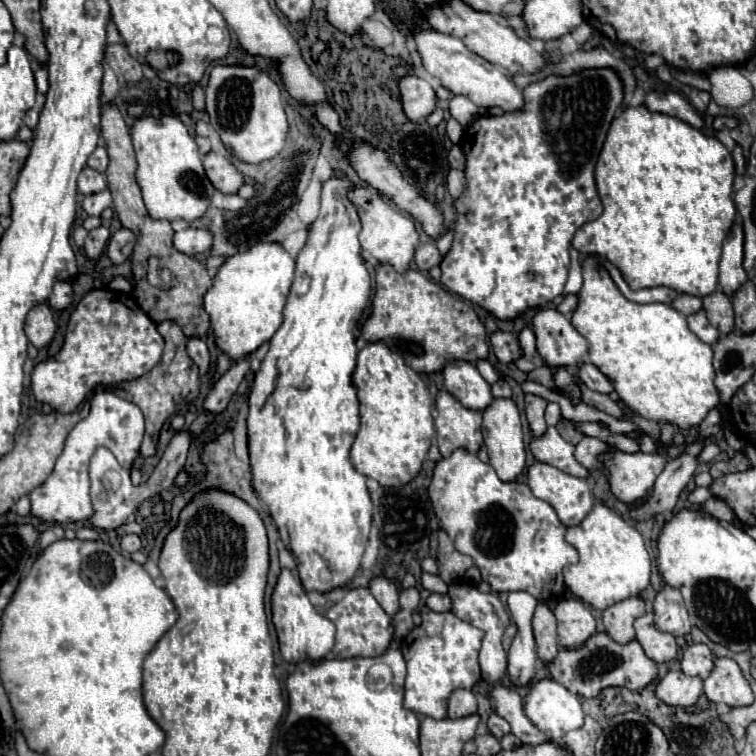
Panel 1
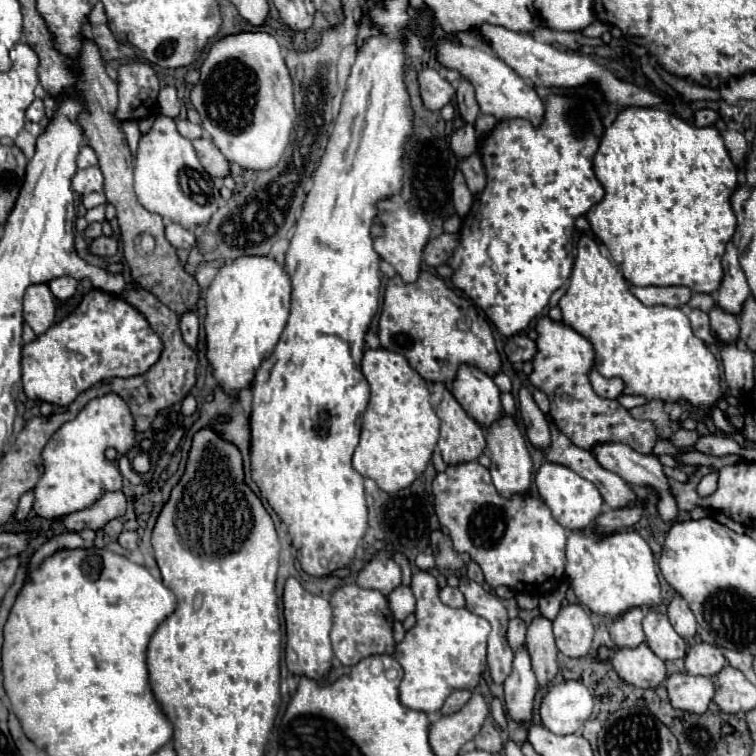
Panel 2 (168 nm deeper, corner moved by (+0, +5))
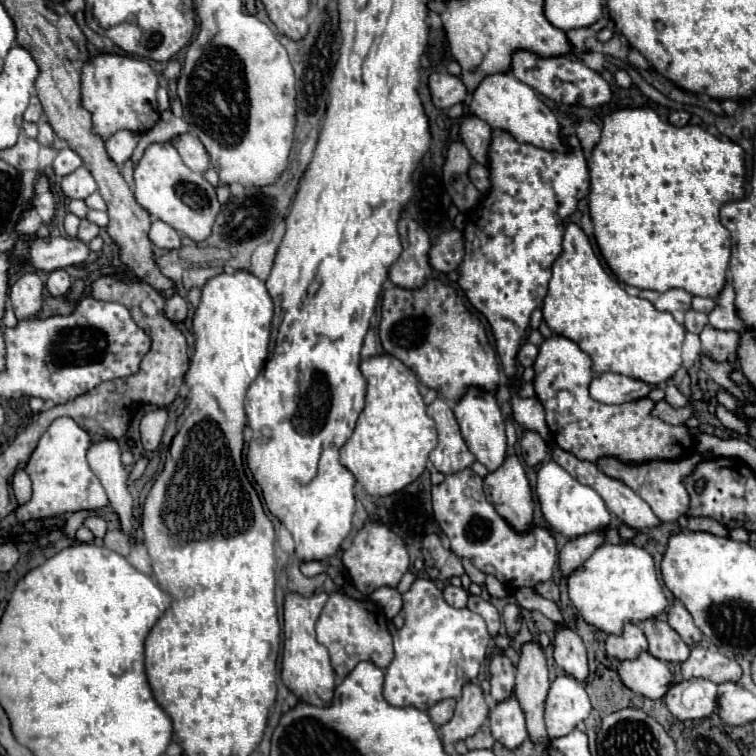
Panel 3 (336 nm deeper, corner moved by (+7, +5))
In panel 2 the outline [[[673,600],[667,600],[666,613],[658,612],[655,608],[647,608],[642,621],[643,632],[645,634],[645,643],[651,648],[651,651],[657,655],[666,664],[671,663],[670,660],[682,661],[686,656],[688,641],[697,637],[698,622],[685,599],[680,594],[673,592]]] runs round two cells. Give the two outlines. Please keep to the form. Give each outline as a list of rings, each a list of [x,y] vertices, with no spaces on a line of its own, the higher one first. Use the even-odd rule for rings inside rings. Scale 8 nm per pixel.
[[[673,592],[673,600],[667,600],[666,616],[675,632],[683,639],[691,641],[697,637],[698,622],[685,599],[680,594]]]
[[[647,608],[642,627],[646,638],[645,643],[666,664],[677,658],[679,661],[684,659],[688,641],[675,632],[666,613],[658,612],[655,608]]]

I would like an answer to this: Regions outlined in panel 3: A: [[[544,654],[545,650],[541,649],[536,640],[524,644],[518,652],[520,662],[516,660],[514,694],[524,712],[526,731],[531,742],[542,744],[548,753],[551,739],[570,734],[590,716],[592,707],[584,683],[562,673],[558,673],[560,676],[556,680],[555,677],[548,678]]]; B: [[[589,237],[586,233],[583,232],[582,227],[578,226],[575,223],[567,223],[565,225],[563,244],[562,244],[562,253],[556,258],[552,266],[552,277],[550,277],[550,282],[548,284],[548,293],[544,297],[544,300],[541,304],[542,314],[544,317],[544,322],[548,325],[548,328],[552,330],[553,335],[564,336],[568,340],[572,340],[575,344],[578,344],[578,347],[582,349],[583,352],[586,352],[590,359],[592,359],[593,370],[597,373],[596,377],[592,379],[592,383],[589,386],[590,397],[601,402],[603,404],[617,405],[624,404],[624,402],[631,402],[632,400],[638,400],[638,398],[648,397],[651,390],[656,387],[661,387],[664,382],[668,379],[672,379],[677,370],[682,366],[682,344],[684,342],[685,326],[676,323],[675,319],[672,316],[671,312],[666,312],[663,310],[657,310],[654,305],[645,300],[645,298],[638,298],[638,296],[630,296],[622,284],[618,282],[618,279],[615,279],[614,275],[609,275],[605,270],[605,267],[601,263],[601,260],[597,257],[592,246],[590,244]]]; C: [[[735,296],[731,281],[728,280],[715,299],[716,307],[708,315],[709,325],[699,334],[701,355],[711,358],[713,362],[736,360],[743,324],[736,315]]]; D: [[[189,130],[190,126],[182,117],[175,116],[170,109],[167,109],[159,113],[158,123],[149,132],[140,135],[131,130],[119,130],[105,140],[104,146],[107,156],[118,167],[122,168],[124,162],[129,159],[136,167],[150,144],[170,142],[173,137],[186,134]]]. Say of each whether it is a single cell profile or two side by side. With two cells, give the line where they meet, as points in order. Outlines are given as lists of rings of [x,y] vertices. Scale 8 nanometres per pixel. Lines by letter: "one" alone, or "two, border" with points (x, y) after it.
A: two, border (552, 678), (544, 703), (544, 724), (547, 734), (551, 738)
B: two, border (597, 375), (605, 371), (613, 371), (635, 379), (642, 379), (647, 383), (657, 386)
C: two, border (709, 324), (717, 329), (738, 331), (740, 333)
D: two, border (140, 135), (134, 147), (129, 158)

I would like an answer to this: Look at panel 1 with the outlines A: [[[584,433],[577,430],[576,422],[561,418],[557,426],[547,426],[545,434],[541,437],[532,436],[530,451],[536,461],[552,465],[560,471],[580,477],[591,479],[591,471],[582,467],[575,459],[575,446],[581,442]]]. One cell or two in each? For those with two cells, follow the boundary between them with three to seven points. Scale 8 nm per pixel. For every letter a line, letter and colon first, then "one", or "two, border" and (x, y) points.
A: two, border (556, 426), (556, 430), (574, 446)

